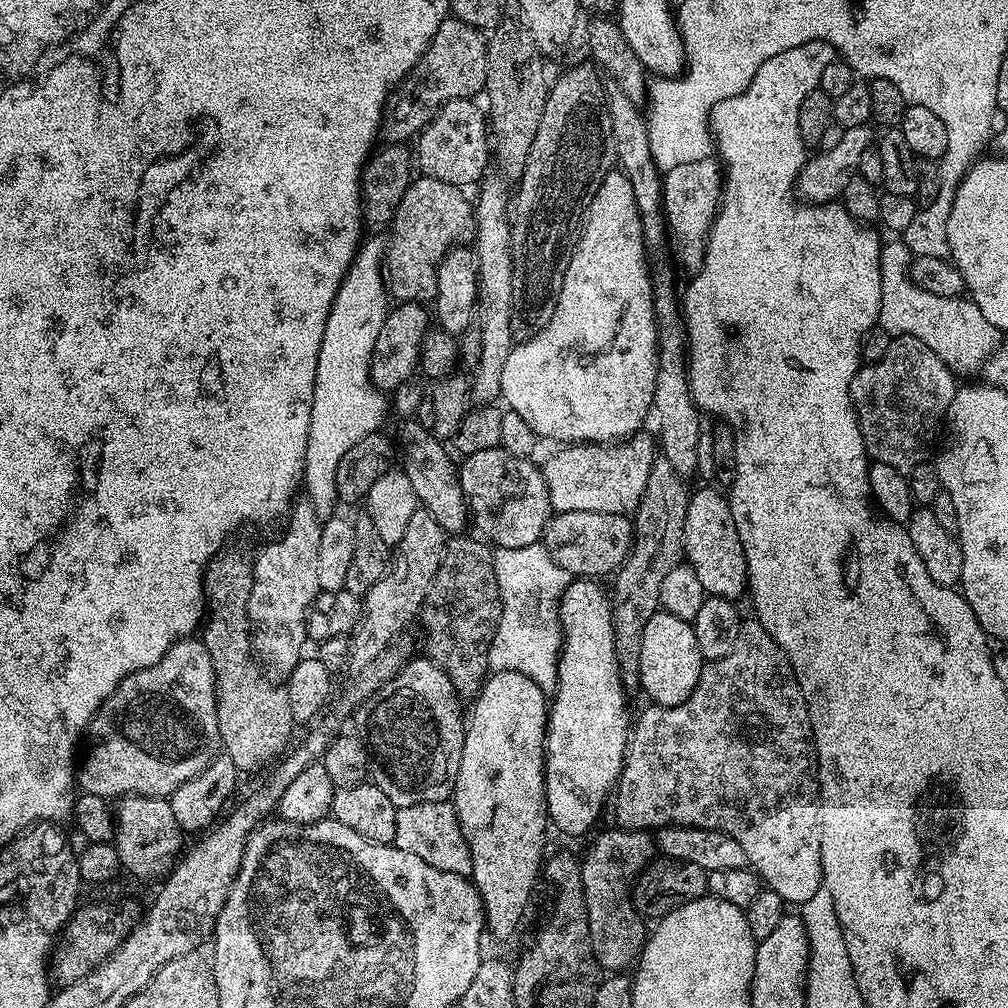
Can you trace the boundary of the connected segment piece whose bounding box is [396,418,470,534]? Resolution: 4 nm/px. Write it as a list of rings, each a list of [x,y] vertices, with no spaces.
[[[416,418],[405,419],[401,424],[404,425],[396,432],[397,438],[400,439],[400,448],[398,444],[399,467],[406,474],[406,478],[410,478],[410,486],[414,486],[414,494],[419,507],[434,514],[434,522],[442,526],[444,533],[463,533],[467,529],[464,527],[469,527],[470,513],[468,505],[464,502],[457,465],[448,464],[449,449],[437,436],[432,435],[425,425],[423,428]]]

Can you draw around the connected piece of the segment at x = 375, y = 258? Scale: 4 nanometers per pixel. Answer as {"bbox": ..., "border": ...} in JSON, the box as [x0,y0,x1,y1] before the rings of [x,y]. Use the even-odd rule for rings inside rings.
{"bbox":[302,234,390,518],"border":[[[372,234],[369,240],[367,237],[361,243],[350,270],[330,306],[326,330],[322,334],[322,346],[318,350],[318,370],[314,374],[314,398],[310,406],[310,434],[306,442],[302,484],[303,487],[308,487],[306,498],[311,501],[314,510],[322,518],[333,515],[338,508],[334,474],[338,474],[338,462],[342,462],[342,454],[346,454],[350,446],[362,442],[362,438],[380,432],[383,429],[384,415],[390,412],[390,404],[385,393],[373,384],[370,374],[378,333],[381,332],[382,322],[386,322],[390,311],[390,293],[383,274],[385,247],[385,237],[380,234]]]}

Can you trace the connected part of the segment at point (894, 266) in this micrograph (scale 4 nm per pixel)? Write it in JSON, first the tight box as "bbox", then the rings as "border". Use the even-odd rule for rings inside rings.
{"bbox":[879,238,1002,378],"border":[[[892,238],[880,249],[880,269],[882,270],[882,306],[880,307],[879,327],[885,328],[889,336],[909,336],[918,338],[925,346],[930,346],[953,376],[963,378],[971,372],[979,373],[983,364],[999,346],[1002,333],[982,315],[982,310],[971,298],[951,296],[938,298],[922,286],[914,286],[908,268],[914,259],[912,251],[903,239]]]}

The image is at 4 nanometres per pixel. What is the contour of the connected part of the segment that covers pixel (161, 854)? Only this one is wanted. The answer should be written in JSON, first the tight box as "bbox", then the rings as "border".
{"bbox":[114,796,182,880],"border":[[[125,796],[115,805],[114,815],[114,843],[118,850],[121,869],[140,880],[152,880],[155,876],[167,877],[182,852],[182,833],[178,826],[178,818],[174,818],[171,803],[158,796]]]}

